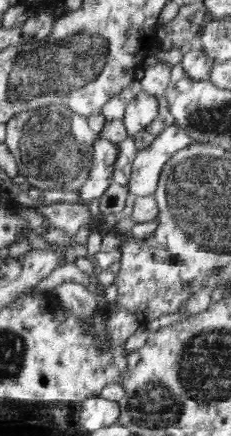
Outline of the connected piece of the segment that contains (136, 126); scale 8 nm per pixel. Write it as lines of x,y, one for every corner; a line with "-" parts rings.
141,89
127,105
122,119
129,137
141,132
159,114
159,98

